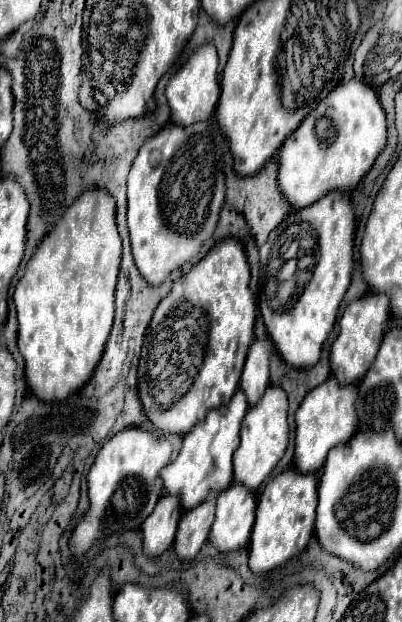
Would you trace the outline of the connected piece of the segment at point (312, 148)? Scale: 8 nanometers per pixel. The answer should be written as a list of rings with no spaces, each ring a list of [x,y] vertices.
[[[360,79],[338,85],[328,93],[322,111],[314,111],[288,135],[278,155],[278,187],[294,209],[316,203],[330,191],[352,191],[372,169],[386,145],[386,113],[374,89]]]

